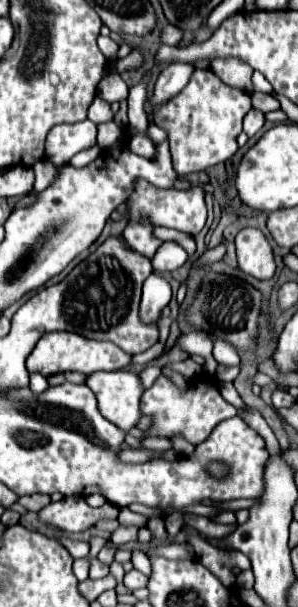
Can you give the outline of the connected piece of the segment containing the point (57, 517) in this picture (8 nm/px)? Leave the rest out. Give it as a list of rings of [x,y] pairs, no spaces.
[[[69,496],[39,510],[39,520],[63,532],[85,532],[101,520],[117,520],[117,514],[119,508],[111,502],[105,502],[99,508],[91,508],[85,498]]]

